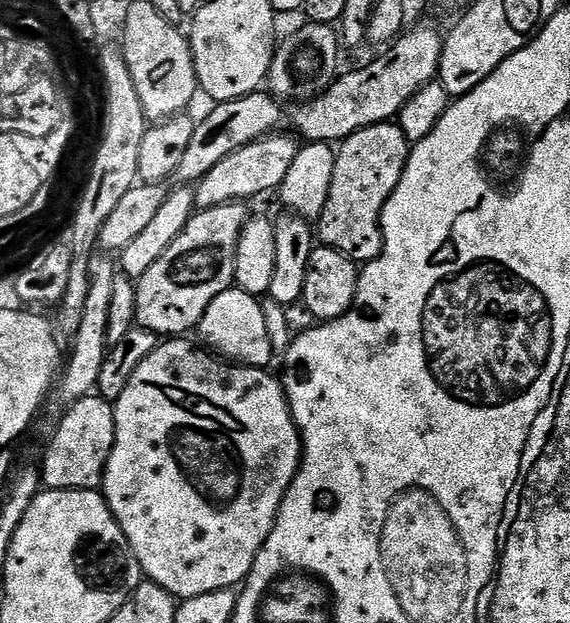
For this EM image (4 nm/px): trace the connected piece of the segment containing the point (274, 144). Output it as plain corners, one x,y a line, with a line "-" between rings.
274,132
268,138
255,140
219,160
219,164
215,164
215,168
208,170
204,178
196,183
197,210
215,208
228,202
245,202
260,194
269,194
272,190
273,193
280,191
299,149
298,139
293,138
288,138
285,132

